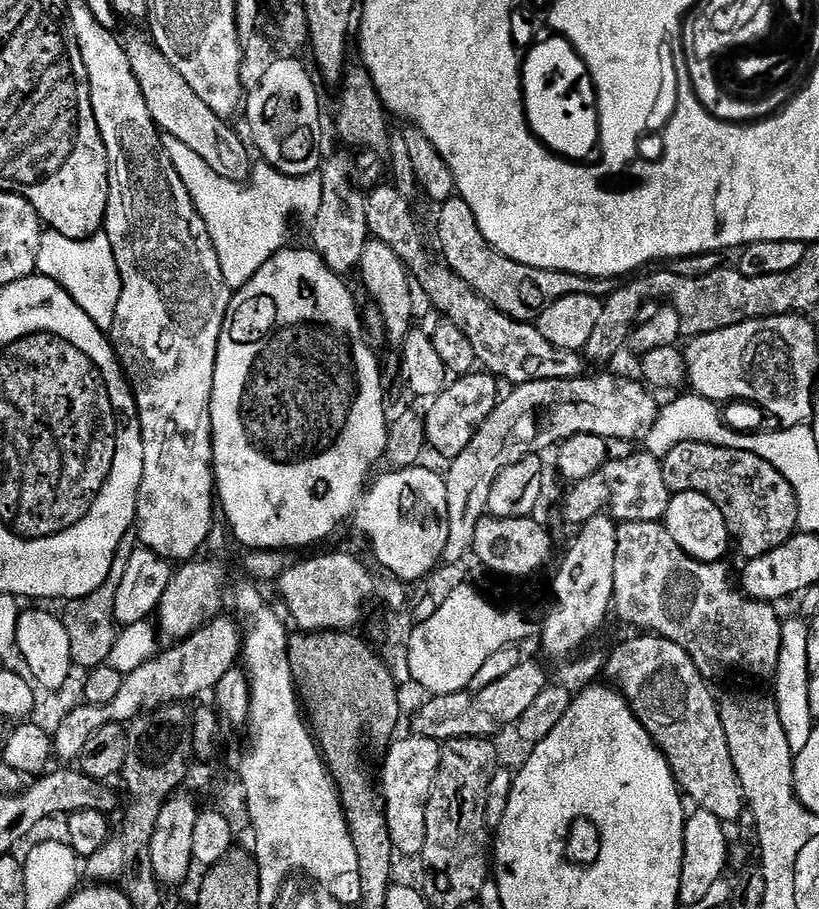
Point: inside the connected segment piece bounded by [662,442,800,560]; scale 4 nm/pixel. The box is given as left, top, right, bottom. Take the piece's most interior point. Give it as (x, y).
(761, 510)

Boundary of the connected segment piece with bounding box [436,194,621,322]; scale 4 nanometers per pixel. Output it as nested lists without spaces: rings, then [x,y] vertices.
[[[457,194],[439,205],[440,217],[436,220],[436,236],[440,239],[440,248],[444,251],[443,263],[452,269],[466,286],[470,286],[483,300],[489,300],[494,307],[515,320],[532,322],[541,312],[547,310],[554,302],[562,298],[570,298],[578,294],[606,298],[616,292],[621,281],[603,276],[579,276],[562,270],[546,270],[526,266],[522,262],[514,262],[496,251],[486,242],[482,230],[478,230],[478,222],[474,218],[474,210],[466,206],[466,202]]]

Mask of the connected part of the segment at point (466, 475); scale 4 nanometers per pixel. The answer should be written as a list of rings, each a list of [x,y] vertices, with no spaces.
[[[592,376],[579,380],[539,380],[517,384],[512,393],[505,395],[496,405],[496,409],[482,422],[482,426],[474,434],[470,446],[458,454],[447,465],[448,472],[444,476],[446,482],[446,506],[448,507],[448,541],[445,544],[443,563],[456,564],[465,555],[471,553],[474,542],[474,530],[478,522],[488,510],[490,489],[494,487],[494,478],[506,466],[514,466],[514,462],[522,462],[522,458],[544,454],[547,448],[555,449],[569,440],[571,436],[601,436],[603,440],[636,440],[647,437],[654,426],[661,405],[651,396],[653,393],[639,379],[627,380],[624,376]]]

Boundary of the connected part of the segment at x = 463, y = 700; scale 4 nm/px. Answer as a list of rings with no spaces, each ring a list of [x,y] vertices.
[[[528,658],[521,659],[510,674],[498,678],[498,682],[490,682],[477,687],[477,692],[465,690],[444,695],[433,695],[420,709],[411,713],[411,731],[422,738],[445,741],[458,738],[495,737],[501,728],[515,725],[516,721],[526,714],[526,709],[538,699],[538,694],[546,686],[544,668]]]

